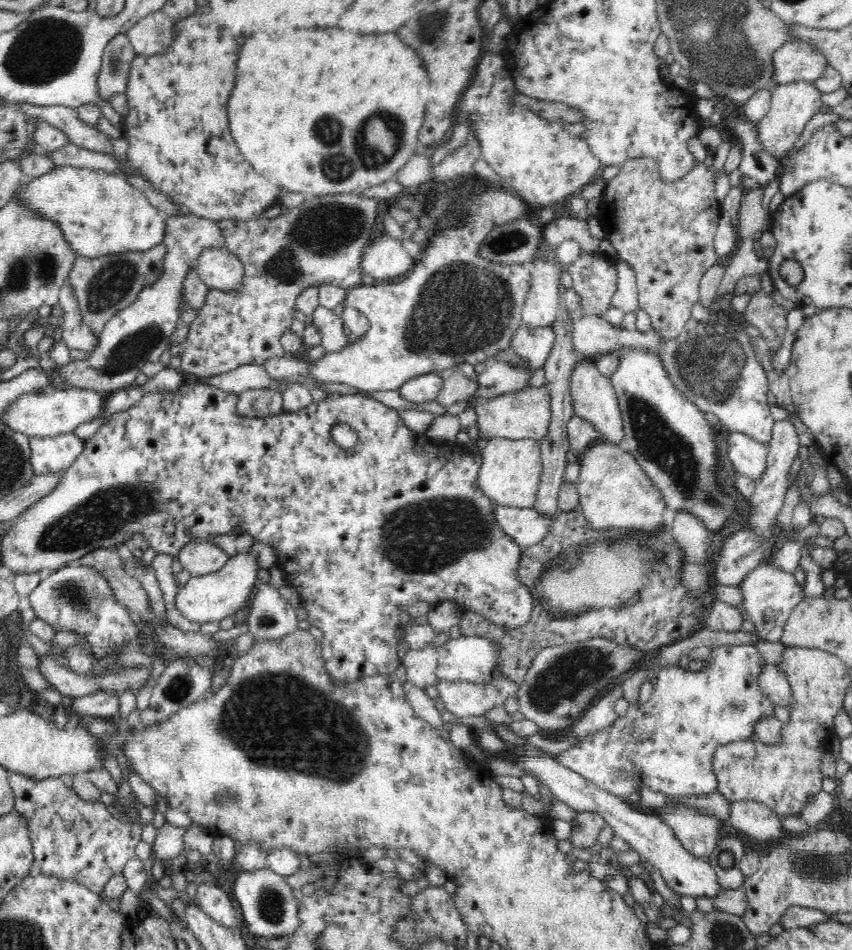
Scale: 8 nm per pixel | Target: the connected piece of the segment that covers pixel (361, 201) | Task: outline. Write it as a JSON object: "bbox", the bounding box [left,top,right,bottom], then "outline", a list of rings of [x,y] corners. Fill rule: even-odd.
{"bbox":[169,193,380,380],"outline":[[[360,193],[328,194],[314,198],[312,208],[300,210],[294,207],[288,214],[280,213],[274,218],[260,216],[245,221],[236,218],[217,221],[224,235],[225,247],[242,262],[245,272],[243,286],[238,293],[209,290],[205,306],[189,324],[184,342],[169,346],[171,354],[180,356],[182,361],[179,372],[189,380],[200,379],[219,376],[240,366],[263,366],[269,359],[281,358],[285,354],[281,336],[290,329],[292,319],[295,318],[296,299],[305,289],[332,284],[348,290],[362,284],[362,250],[375,237],[376,217],[380,216],[379,199],[363,197]]]}

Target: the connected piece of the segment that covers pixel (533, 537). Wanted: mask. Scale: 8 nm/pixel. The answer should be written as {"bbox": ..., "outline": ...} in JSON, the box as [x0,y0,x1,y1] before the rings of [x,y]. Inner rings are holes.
{"bbox":[494,505,552,550],"outline":[[[497,505],[494,512],[496,523],[506,536],[512,537],[524,550],[544,540],[550,530],[552,516],[539,514],[535,508],[512,508]]]}

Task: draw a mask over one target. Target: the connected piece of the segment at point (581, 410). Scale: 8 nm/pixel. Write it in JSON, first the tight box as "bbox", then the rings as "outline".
{"bbox":[570,360,624,445],"outline":[[[580,360],[574,368],[570,378],[570,395],[574,405],[575,414],[580,418],[591,422],[596,430],[599,430],[604,442],[618,445],[624,438],[623,422],[619,407],[619,400],[612,387],[612,383],[604,377],[591,360]]]}

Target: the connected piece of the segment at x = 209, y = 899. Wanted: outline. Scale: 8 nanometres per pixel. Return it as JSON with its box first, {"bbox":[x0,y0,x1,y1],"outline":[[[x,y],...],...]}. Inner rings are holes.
{"bbox":[194,883,242,929],"outline":[[[199,883],[194,899],[212,920],[223,927],[227,929],[241,927],[242,916],[237,910],[232,896],[220,889],[218,885]]]}

